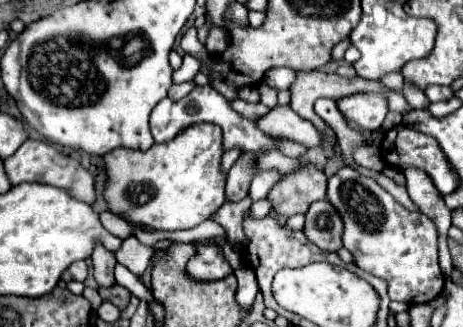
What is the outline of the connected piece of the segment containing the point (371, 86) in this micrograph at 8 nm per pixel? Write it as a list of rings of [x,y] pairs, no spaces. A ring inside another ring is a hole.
[[[298,71],[298,73],[296,73],[296,81],[292,83],[290,91],[292,91],[292,99],[290,99],[292,109],[294,109],[300,117],[304,117],[304,119],[308,119],[312,125],[316,125],[316,129],[320,129],[320,117],[314,117],[312,105],[314,105],[314,101],[320,99],[320,97],[328,97],[328,99],[336,101],[355,93],[368,93],[368,91],[370,91],[370,93],[378,93],[378,91],[380,91],[380,93],[386,97],[386,101],[388,101],[388,109],[390,109],[390,111],[400,111],[400,113],[410,111],[410,105],[406,103],[406,99],[404,99],[402,93],[390,91],[382,81],[370,81],[370,79],[364,79],[364,77],[352,77],[352,79],[348,79],[348,77],[340,77],[340,75],[336,75],[336,73]]]

